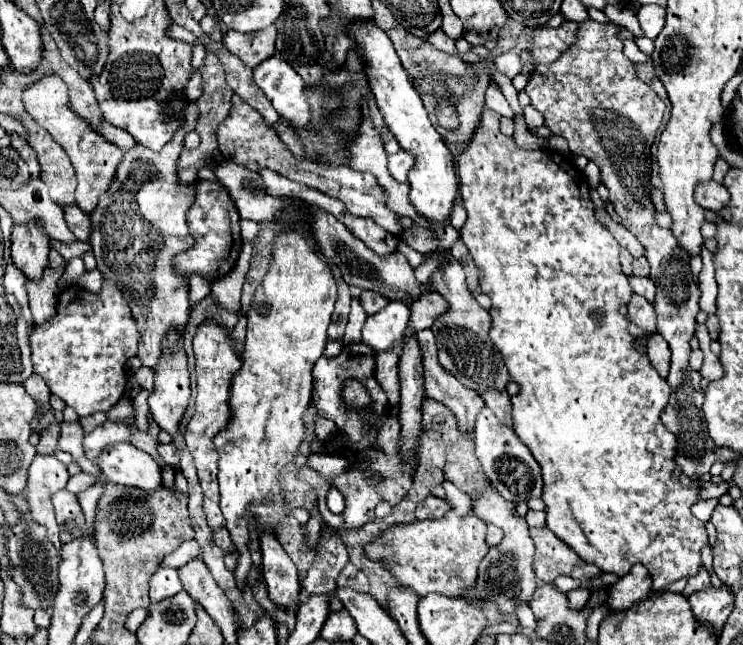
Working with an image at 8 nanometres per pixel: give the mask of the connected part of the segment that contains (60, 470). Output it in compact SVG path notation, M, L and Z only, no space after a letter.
M35 455L27 475L27 503L29 503L29 517L31 521L47 527L47 539L51 539L53 547L61 551L59 541L59 527L55 521L55 509L51 497L55 491L63 489L69 481L67 467L57 461L55 455Z

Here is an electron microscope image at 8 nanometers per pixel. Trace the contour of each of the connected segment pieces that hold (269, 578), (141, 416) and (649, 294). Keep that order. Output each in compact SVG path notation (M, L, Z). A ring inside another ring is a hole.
M261 535L263 579L275 605L289 607L299 599L299 575L291 557L285 553L275 535Z
M141 389L139 393L137 393L137 397L135 397L135 417L137 417L137 427L141 429L141 431L147 431L147 411L149 411L149 407L147 407L147 397L149 397L149 391L145 391L145 389Z
M629 275L629 283L631 283L633 291L639 293L639 295L643 295L647 301L653 301L655 299L655 283L649 277Z

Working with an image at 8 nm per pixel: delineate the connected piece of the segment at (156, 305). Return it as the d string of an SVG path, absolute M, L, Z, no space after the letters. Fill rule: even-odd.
M193 103L187 105L179 119L179 131L175 131L171 143L167 143L159 153L143 145L135 145L125 151L123 163L119 163L119 171L115 173L115 183L111 183L105 195L99 197L97 209L91 213L91 247L97 259L97 269L103 277L113 279L127 297L143 335L137 357L151 369L157 365L161 355L161 341L165 333L173 327L183 329L189 321L187 281L173 273L171 257L193 245L185 225L185 213L193 203L191 199L195 195L195 187L191 183L177 183L175 163L185 135L197 125L197 107Z

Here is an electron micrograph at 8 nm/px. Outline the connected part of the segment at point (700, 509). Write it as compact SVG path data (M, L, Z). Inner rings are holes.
M718 499L699 500L691 507L691 512L700 521L709 522L715 507L719 504Z

